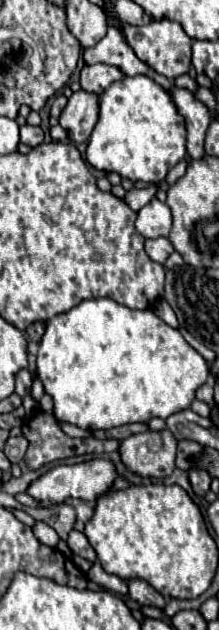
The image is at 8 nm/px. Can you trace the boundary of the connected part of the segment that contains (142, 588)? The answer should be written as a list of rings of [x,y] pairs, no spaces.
[[[129,580],[129,596],[133,600],[137,600],[141,606],[155,606],[155,608],[163,608],[165,606],[165,598],[153,590],[145,580]]]

